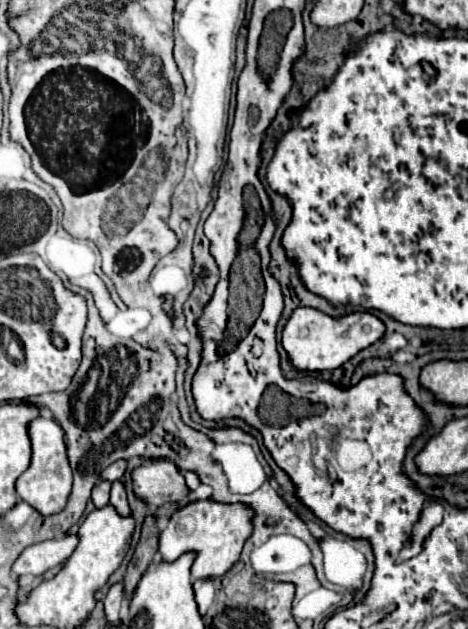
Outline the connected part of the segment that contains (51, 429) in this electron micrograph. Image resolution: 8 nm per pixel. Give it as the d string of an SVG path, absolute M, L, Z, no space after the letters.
M36 417L30 427L30 441L32 441L32 463L30 467L18 477L16 481L16 491L22 501L32 505L40 515L50 517L60 511L64 511L68 497L70 497L70 487L72 487L72 469L70 461L66 455L66 441L64 441L64 431L54 423L54 419L44 419Z

